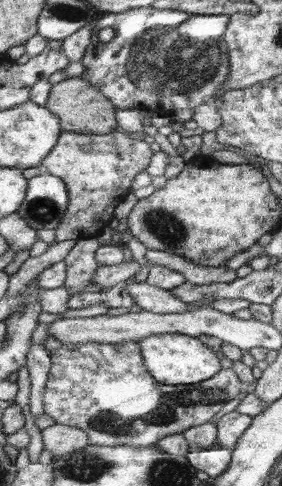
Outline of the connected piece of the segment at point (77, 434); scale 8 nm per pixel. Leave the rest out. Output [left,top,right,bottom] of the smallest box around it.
[42,422,91,458]

